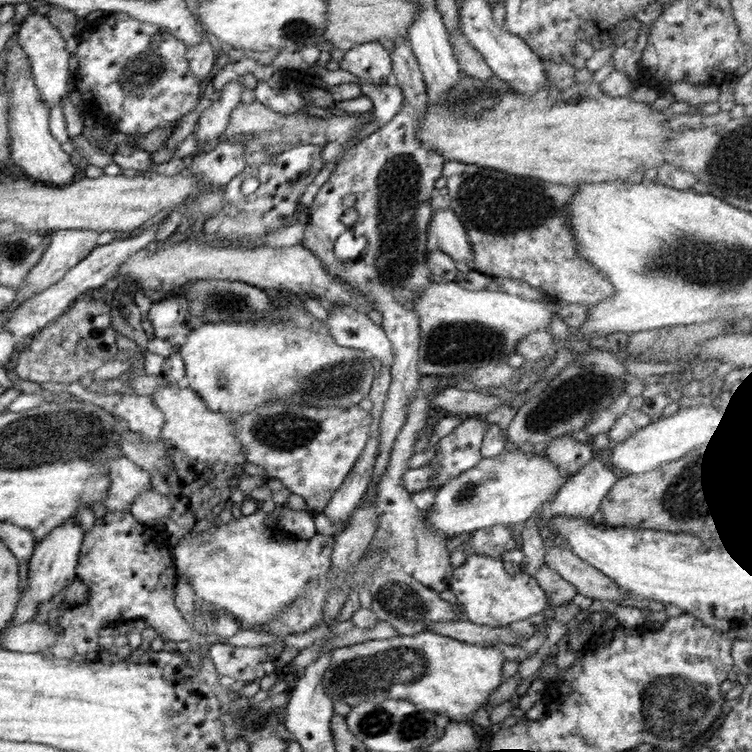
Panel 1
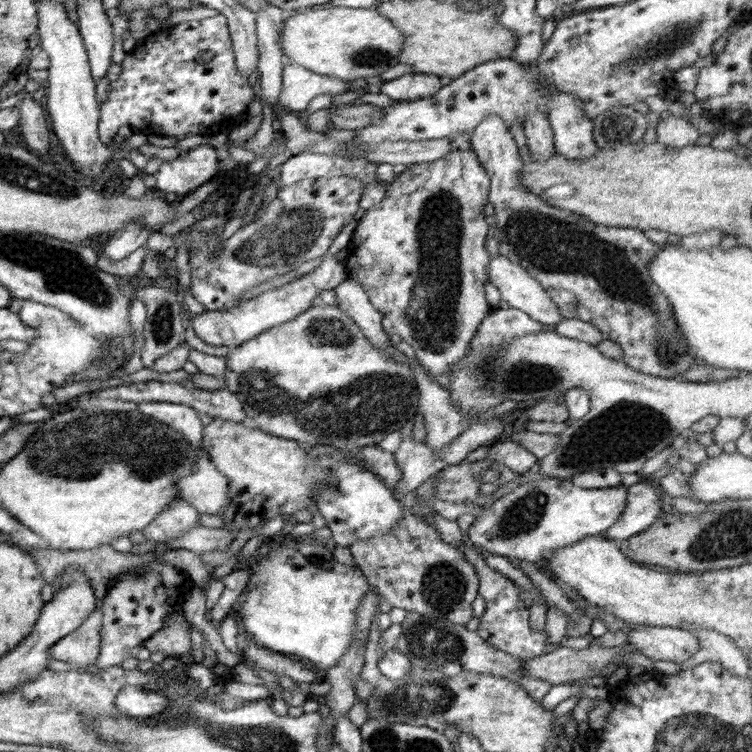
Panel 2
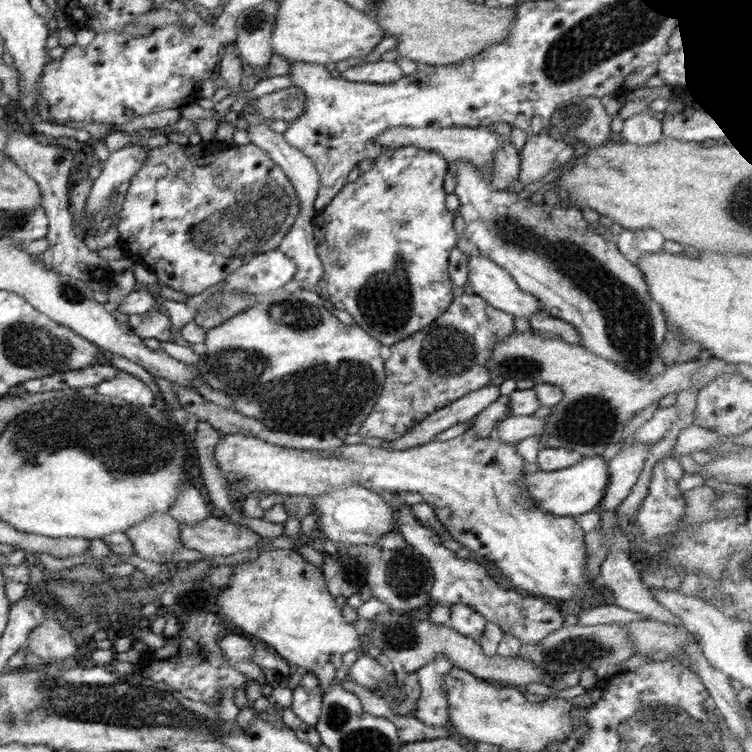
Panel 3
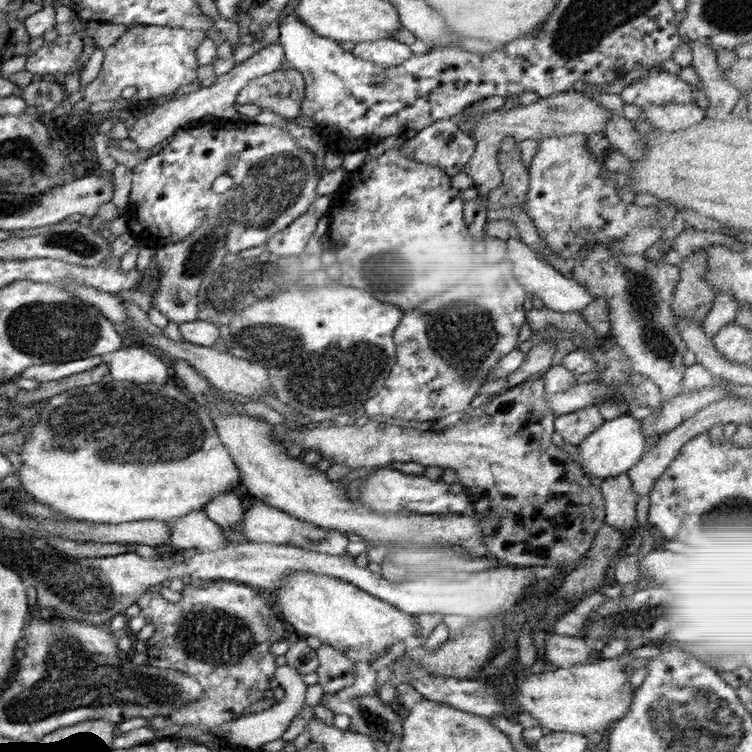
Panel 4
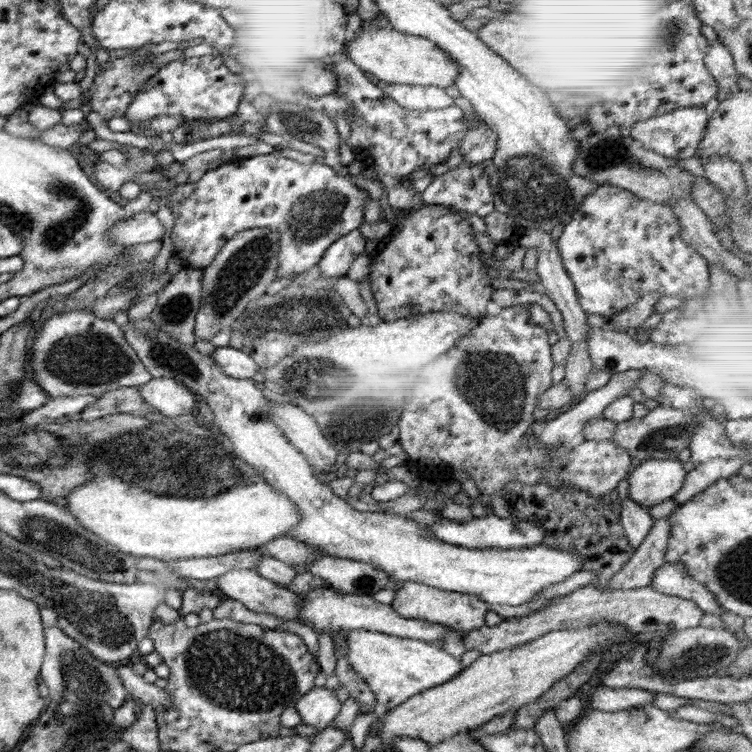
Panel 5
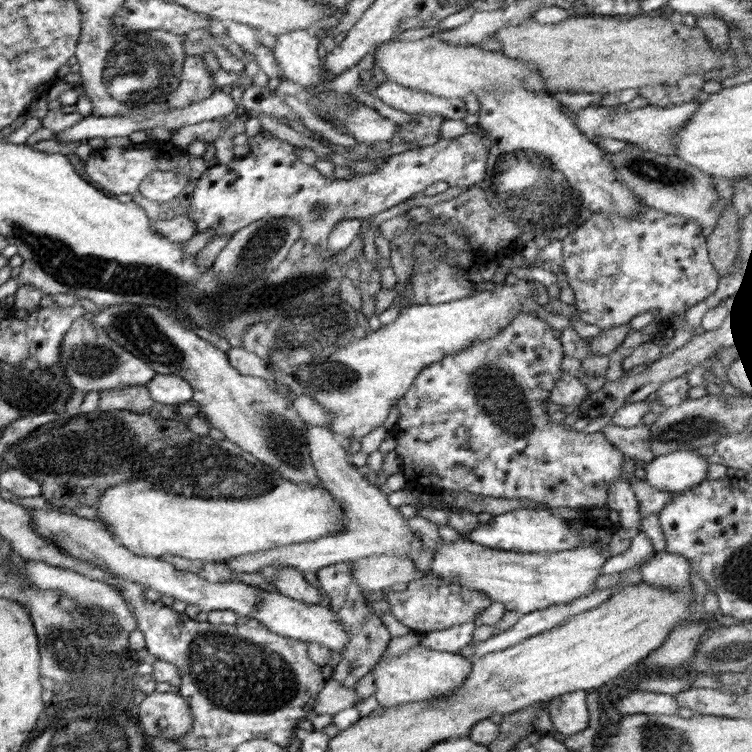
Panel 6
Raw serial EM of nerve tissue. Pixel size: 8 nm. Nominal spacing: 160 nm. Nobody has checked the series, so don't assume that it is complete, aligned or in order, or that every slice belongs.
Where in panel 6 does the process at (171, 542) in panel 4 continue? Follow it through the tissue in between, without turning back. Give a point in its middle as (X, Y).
(309, 623)

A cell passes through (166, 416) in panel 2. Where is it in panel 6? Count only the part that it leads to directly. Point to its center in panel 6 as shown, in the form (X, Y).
(166, 389)

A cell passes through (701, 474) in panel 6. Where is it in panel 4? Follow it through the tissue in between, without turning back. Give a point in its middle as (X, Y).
(616, 446)

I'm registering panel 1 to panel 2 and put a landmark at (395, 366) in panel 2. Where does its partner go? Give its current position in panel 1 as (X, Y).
(360, 339)

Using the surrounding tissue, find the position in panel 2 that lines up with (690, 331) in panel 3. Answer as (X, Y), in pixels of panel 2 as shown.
(731, 345)

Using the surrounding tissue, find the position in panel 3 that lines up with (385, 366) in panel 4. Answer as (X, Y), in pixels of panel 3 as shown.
(371, 390)

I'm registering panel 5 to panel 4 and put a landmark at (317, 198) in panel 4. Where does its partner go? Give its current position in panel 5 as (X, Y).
(348, 234)

